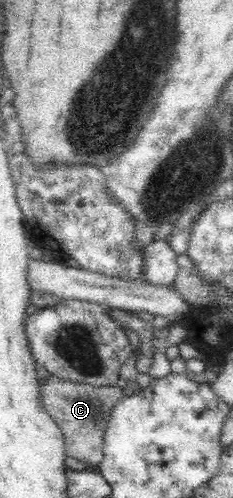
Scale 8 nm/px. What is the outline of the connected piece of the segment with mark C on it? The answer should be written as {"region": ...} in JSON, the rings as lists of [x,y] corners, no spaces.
{"region":[[[55,375],[40,379],[42,406],[62,429],[67,456],[85,464],[97,466],[103,460],[104,435],[116,403],[124,399],[122,385],[94,387],[74,383]]]}

